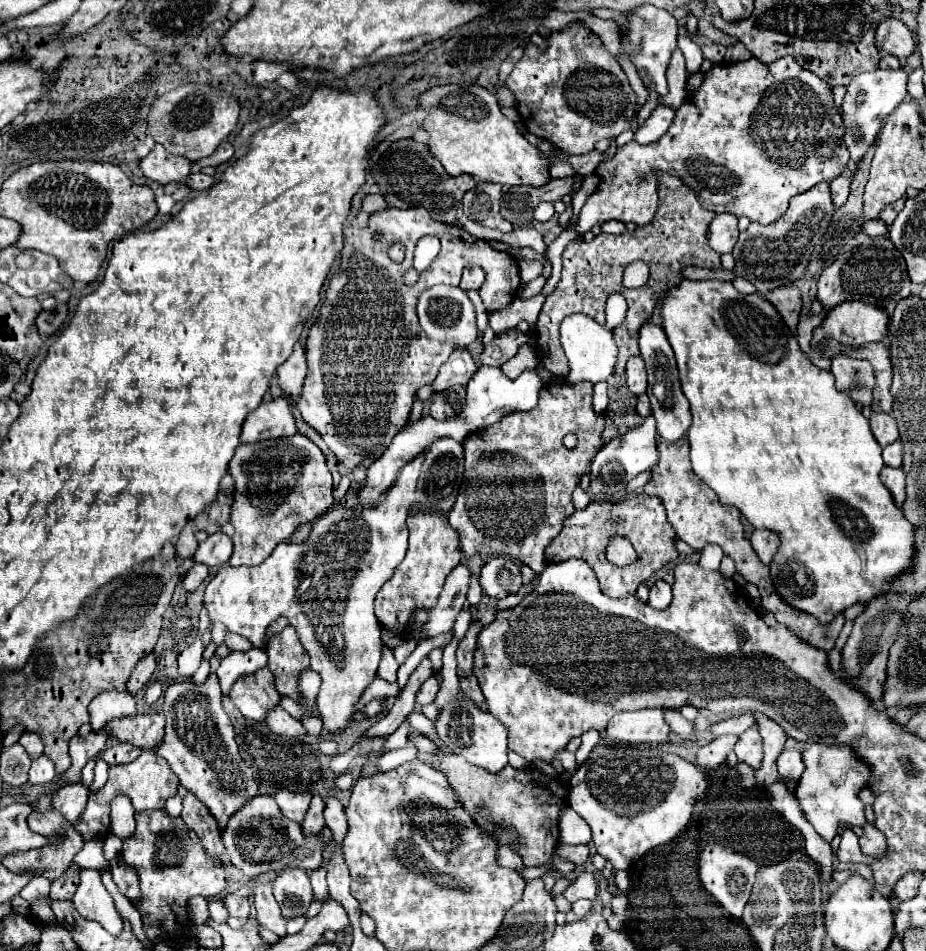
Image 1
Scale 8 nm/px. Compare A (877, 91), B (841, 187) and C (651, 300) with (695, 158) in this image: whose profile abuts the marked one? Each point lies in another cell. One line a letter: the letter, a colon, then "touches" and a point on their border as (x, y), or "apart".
A: touches (843, 140)
B: touches (836, 177)
C: touches (682, 182)

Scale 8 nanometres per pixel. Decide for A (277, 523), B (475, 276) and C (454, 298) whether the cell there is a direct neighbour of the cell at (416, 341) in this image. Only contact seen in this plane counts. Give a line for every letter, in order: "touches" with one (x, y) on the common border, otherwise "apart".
A: touches (311, 440)
B: touches (480, 268)
C: touches (417, 315)

